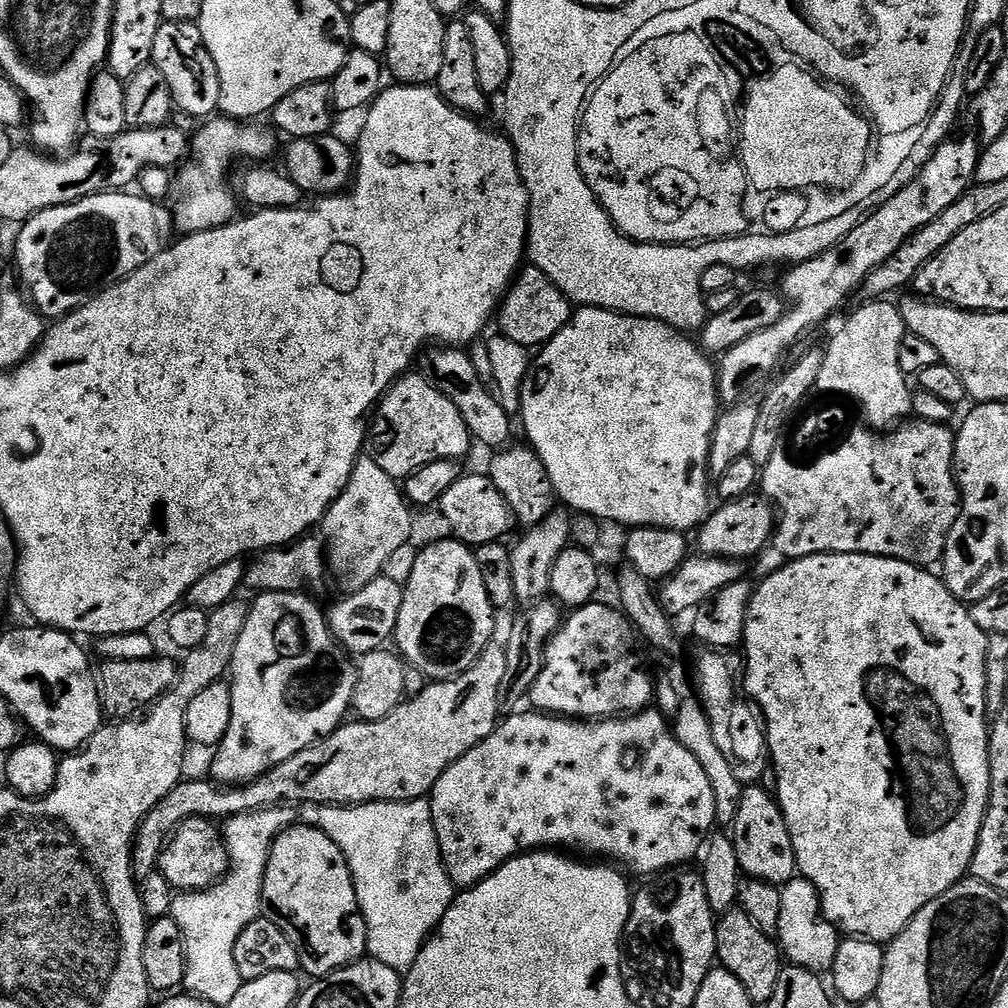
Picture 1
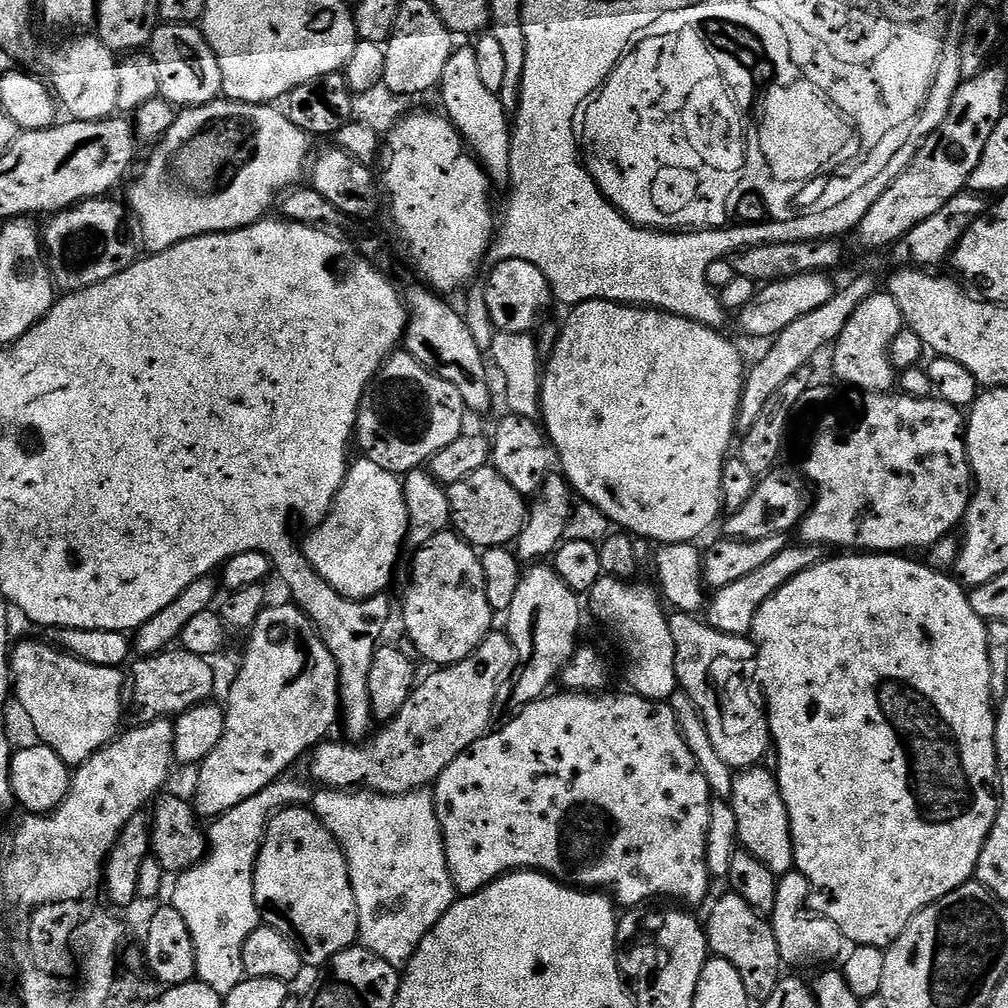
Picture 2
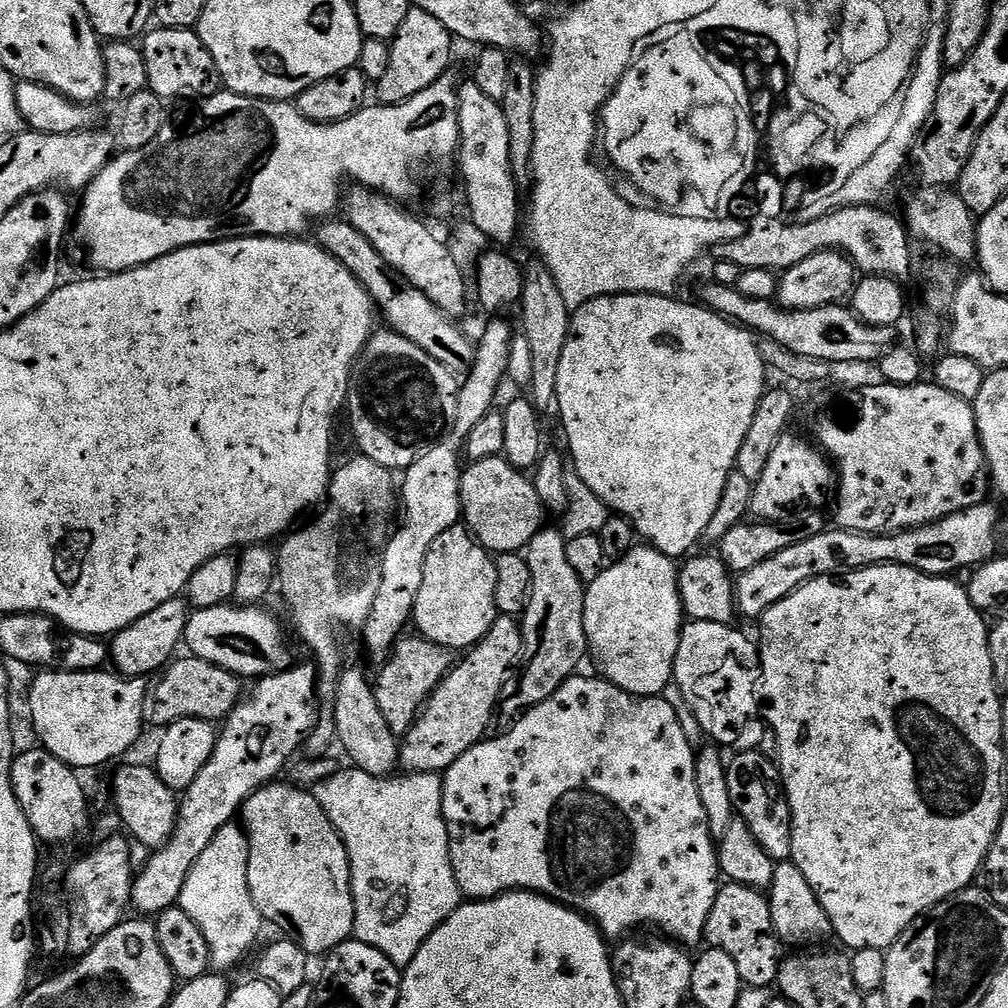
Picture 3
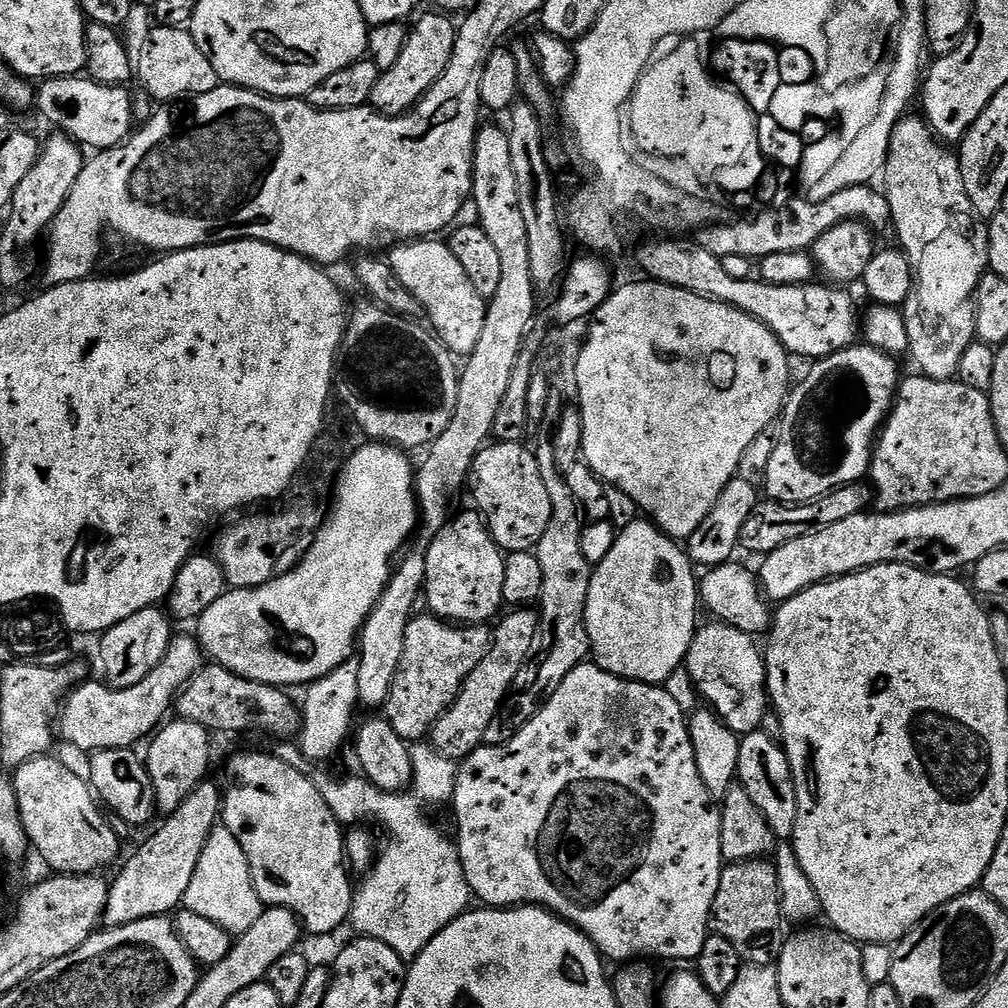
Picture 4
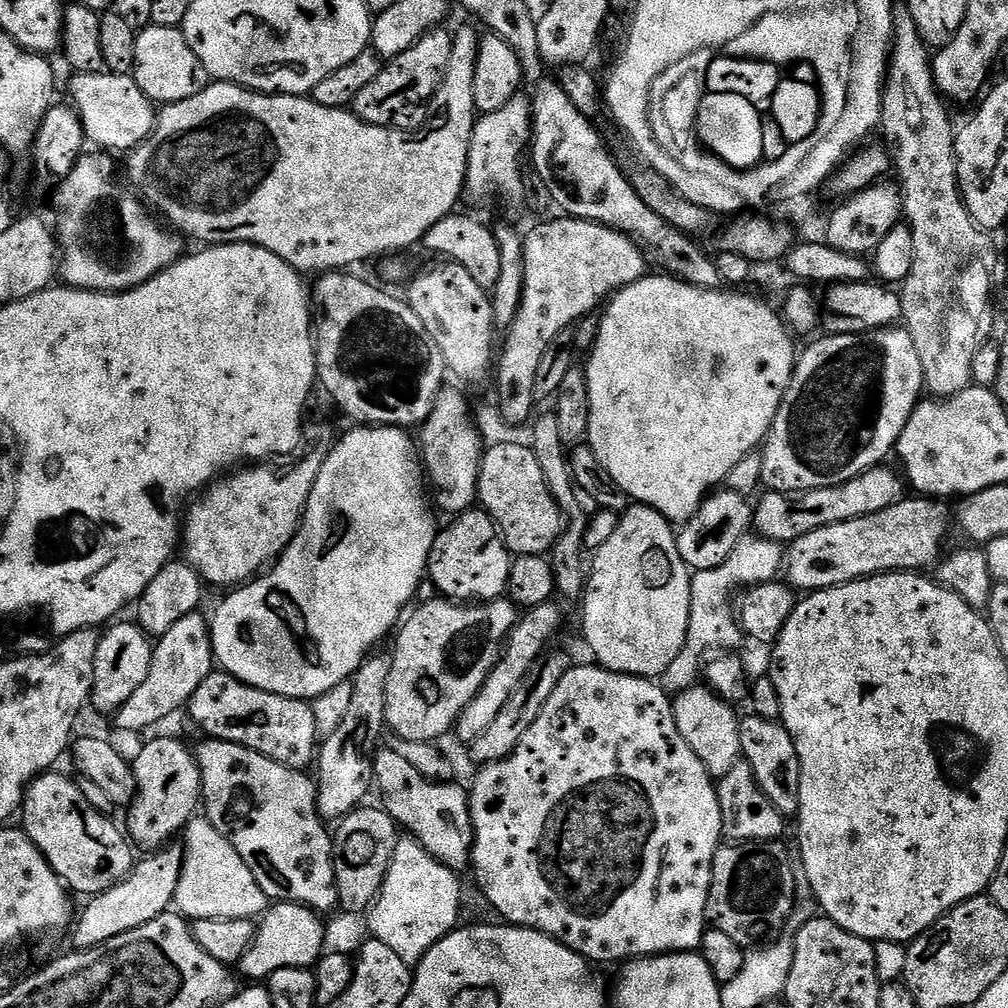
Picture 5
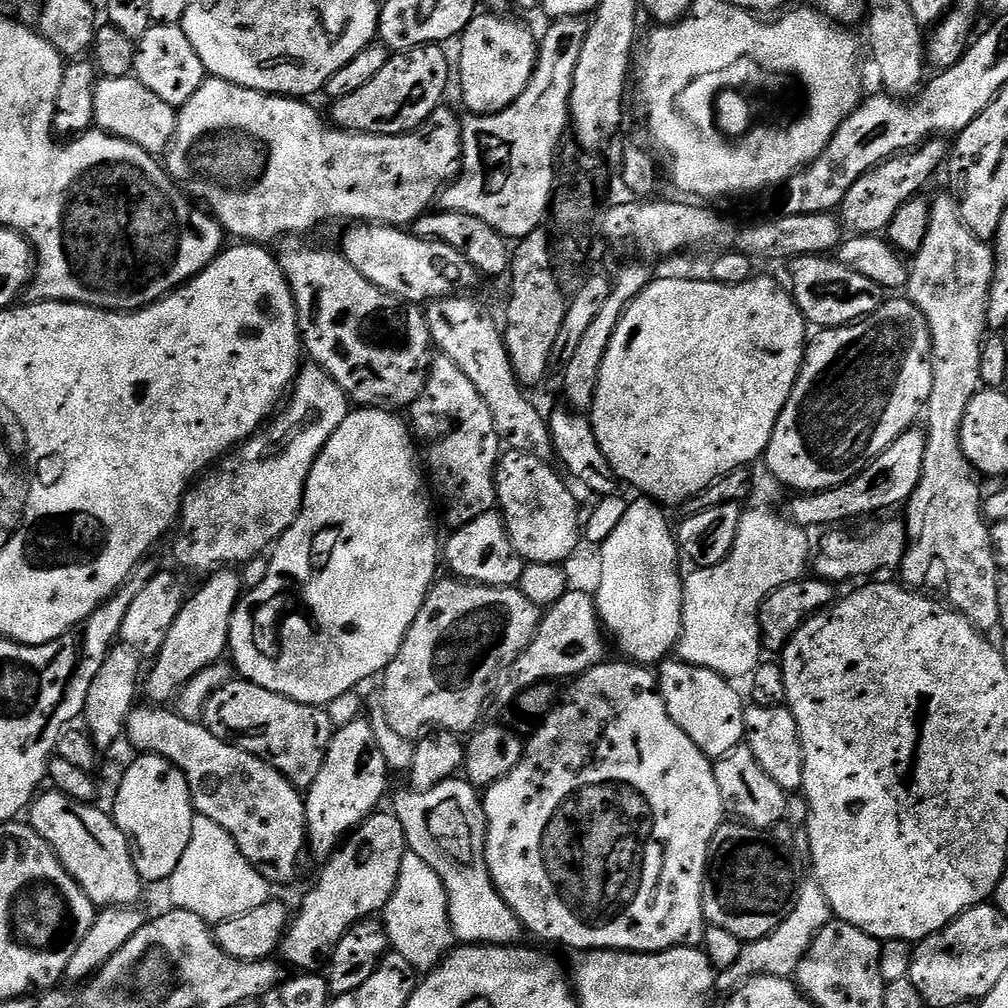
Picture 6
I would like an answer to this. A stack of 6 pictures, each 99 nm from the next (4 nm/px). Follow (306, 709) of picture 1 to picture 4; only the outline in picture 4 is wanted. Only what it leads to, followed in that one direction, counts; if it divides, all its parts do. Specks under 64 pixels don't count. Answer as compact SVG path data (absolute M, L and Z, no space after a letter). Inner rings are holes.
M205 782L189 794L178 810L163 817L160 829L125 862L116 881L111 881L103 919L107 927L121 928L142 918L168 916L183 905L186 890L190 890L190 878L198 870L198 858L202 858L208 836L220 820L221 803L221 789Z

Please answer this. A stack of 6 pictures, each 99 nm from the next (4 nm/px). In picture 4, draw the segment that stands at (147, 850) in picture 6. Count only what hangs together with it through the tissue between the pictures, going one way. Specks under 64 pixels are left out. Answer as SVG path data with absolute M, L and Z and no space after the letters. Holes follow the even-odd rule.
M172 718L151 737L146 763L154 786L156 807L161 813L178 810L189 794L209 779L208 763L212 760L212 748L208 745L208 736L209 729L189 720Z

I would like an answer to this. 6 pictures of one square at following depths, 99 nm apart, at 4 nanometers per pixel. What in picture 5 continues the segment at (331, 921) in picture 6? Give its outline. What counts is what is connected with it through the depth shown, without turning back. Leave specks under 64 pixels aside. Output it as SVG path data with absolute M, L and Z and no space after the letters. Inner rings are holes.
M368 807L355 808L334 828L332 857L336 875L336 898L339 907L345 912L364 914L372 907L396 849L398 828L392 816L383 807ZM273 903L255 925L250 946L238 963L239 975L243 979L245 976L248 982L264 982L270 974L274 974L274 970L312 968L326 948L324 929L321 913L313 908L304 904Z

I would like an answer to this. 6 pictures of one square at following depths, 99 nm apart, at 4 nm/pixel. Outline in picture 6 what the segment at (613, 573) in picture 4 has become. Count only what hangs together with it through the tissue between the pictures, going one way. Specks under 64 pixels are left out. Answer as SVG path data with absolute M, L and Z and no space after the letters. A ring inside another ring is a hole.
M651 497L632 500L618 527L602 543L603 573L600 588L594 595L597 612L605 631L616 640L629 661L645 666L661 663L674 649L680 638L683 575L678 570L679 543L663 512L663 507Z

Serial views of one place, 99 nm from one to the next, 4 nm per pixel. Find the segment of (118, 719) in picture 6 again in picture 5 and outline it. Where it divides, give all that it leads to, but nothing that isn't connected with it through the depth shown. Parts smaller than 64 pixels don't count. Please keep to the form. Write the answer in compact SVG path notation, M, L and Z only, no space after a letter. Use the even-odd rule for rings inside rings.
M135 622L129 624L113 623L111 627L101 635L98 642L98 650L94 658L94 682L90 697L91 707L96 707L100 712L115 714L120 707L146 682L146 674L150 674L150 662L152 661L153 641L148 633L140 629Z

